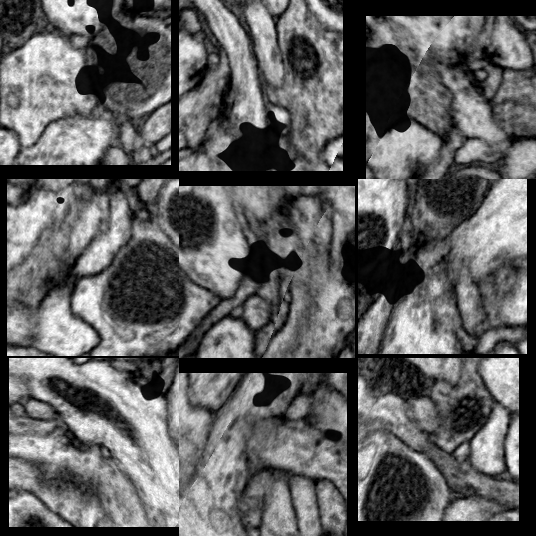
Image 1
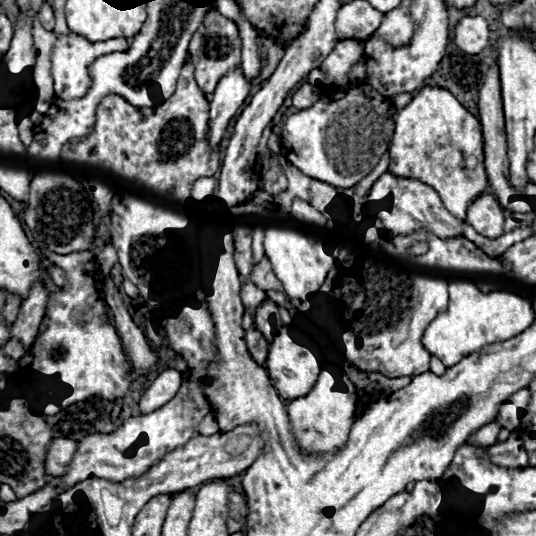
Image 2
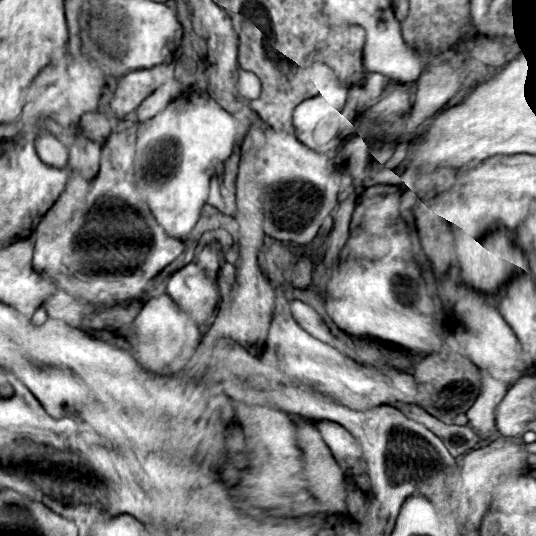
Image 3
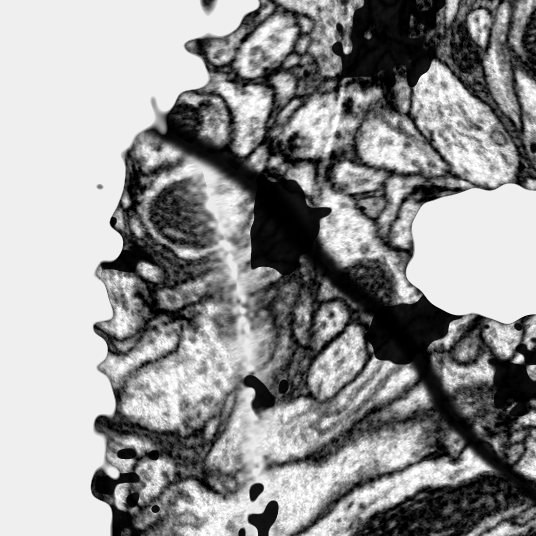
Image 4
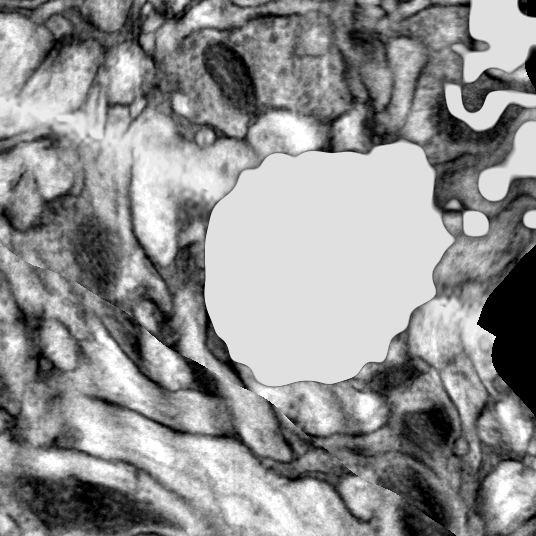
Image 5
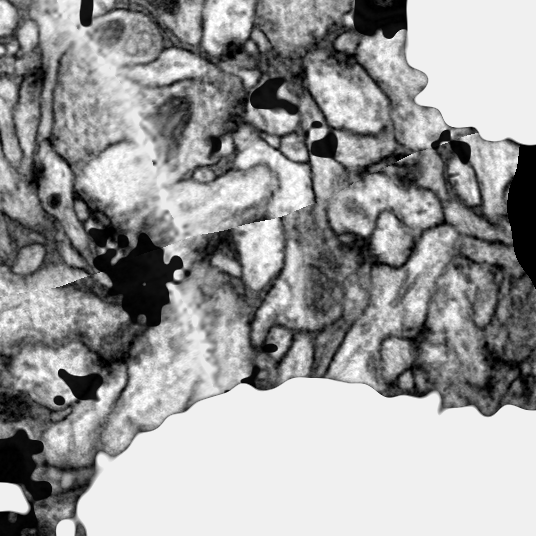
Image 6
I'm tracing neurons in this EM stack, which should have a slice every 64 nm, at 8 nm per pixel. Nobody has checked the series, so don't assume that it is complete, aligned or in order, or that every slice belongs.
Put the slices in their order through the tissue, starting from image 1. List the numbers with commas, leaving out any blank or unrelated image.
1, 2, 3, 4, 5, 6

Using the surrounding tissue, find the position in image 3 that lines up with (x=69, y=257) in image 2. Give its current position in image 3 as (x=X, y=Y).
(x=391, y=187)

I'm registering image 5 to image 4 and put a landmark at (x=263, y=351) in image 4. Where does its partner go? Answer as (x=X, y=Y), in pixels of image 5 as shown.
(x=212, y=342)

